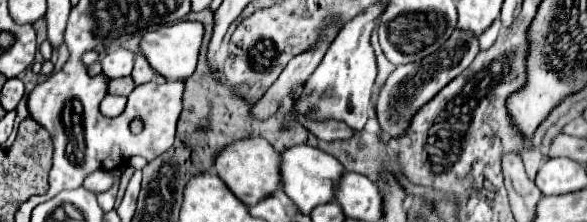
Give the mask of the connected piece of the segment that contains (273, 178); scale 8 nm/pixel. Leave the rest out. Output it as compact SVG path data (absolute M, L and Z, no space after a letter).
M242 139L226 147L214 167L218 177L228 185L228 189L246 205L256 205L262 199L274 195L278 189L282 189L282 177L280 177L280 165L282 165L282 155L264 139Z

